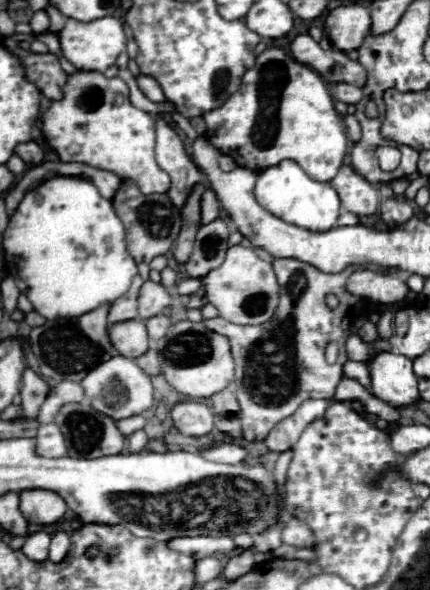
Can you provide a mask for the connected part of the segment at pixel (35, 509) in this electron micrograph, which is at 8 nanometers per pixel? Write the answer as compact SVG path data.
M24 491L20 493L20 509L24 517L34 525L52 525L66 513L64 499L54 491Z

